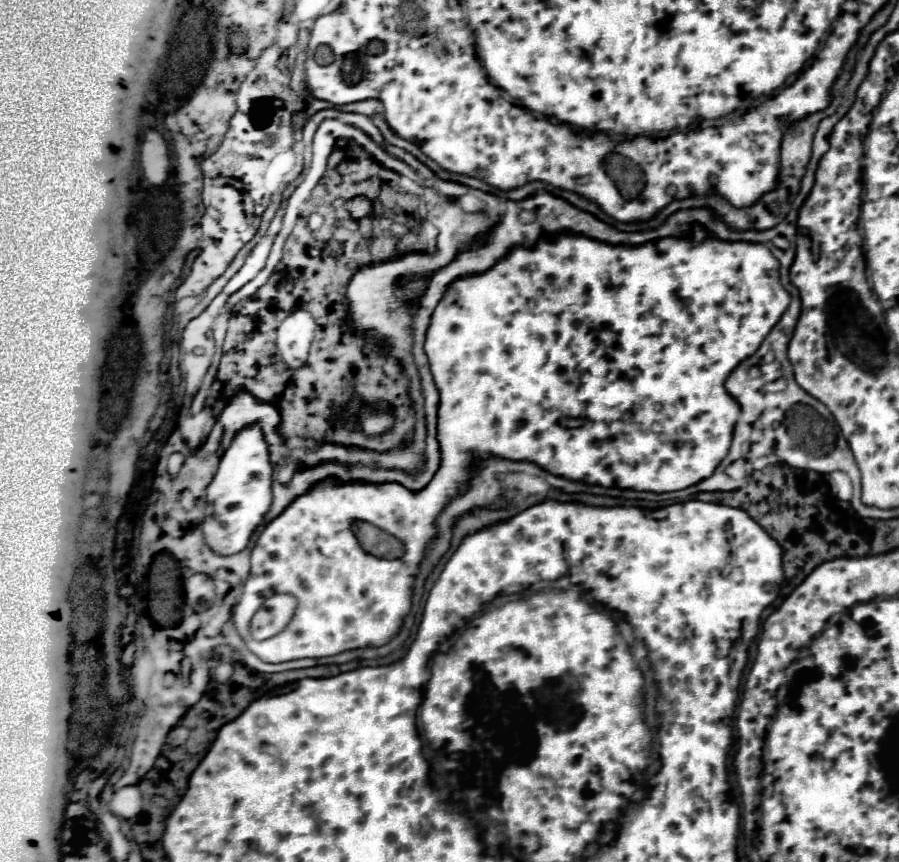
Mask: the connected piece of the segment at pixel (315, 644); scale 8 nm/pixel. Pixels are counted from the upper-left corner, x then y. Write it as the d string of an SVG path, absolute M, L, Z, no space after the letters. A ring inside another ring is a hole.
M334 478L316 484L308 494L296 498L276 520L272 520L266 526L266 540L260 542L262 536L258 536L258 542L252 550L252 570L244 584L244 594L240 602L232 608L232 622L246 642L248 650L254 652L264 662L288 662L288 660L300 660L300 658L324 658L324 656L336 656L346 650L356 648L380 648L388 644L402 628L404 618L412 610L412 596L414 596L414 580L420 570L420 562L424 560L428 548L438 538L438 526L436 520L444 512L444 508L450 504L450 500L458 498L466 490L468 482L432 482L432 486L426 486L422 492L412 494L404 488L398 490L398 484L338 484ZM356 522L370 522L376 528L396 536L404 548L406 554L398 560L382 560L372 554L368 554L360 542L356 540L356 534L352 526ZM270 592L286 592L294 594L298 598L298 608L288 624L286 630L280 634L268 638L268 640L254 640L250 636L250 620L256 614L256 610L262 606L262 602L270 596Z

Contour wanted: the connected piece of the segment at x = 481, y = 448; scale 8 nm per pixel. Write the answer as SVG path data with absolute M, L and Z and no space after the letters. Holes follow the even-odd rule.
M694 226L692 238L664 238L638 248L608 246L572 234L558 234L554 240L550 236L540 238L538 246L532 250L514 248L492 270L480 276L456 280L432 316L424 350L440 390L438 440L442 448L442 464L434 478L474 478L472 466L490 458L506 458L534 462L554 476L604 488L662 494L698 484L712 476L728 454L734 424L740 414L738 404L724 388L724 380L744 358L758 350L772 326L776 326L780 316L786 312L788 304L790 294L780 284L780 264L764 244L712 240L700 226ZM652 424L662 424L662 430L654 432Z

